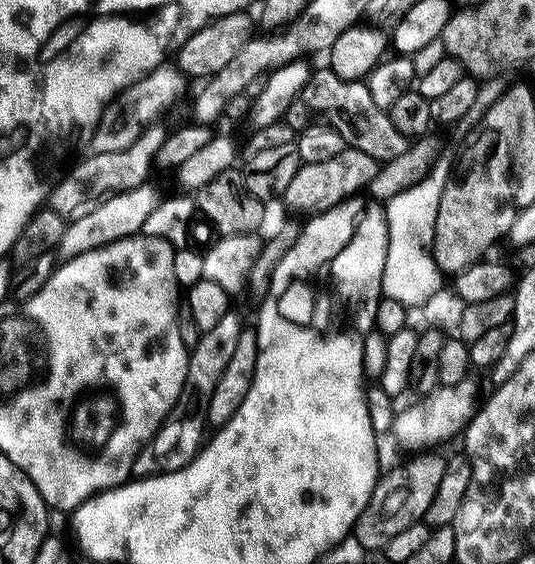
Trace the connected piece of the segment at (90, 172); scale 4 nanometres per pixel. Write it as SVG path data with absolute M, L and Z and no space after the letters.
M154 125L148 127L131 145L127 145L127 149L99 155L86 154L86 159L82 163L75 164L73 171L67 172L61 180L58 178L52 184L47 196L48 206L59 217L68 221L91 213L91 209L95 209L95 205L103 205L103 201L107 201L119 193L135 189L140 183L144 183L150 178L148 175L149 171L154 170L155 153L159 153L159 145L163 145L166 134L166 128Z

